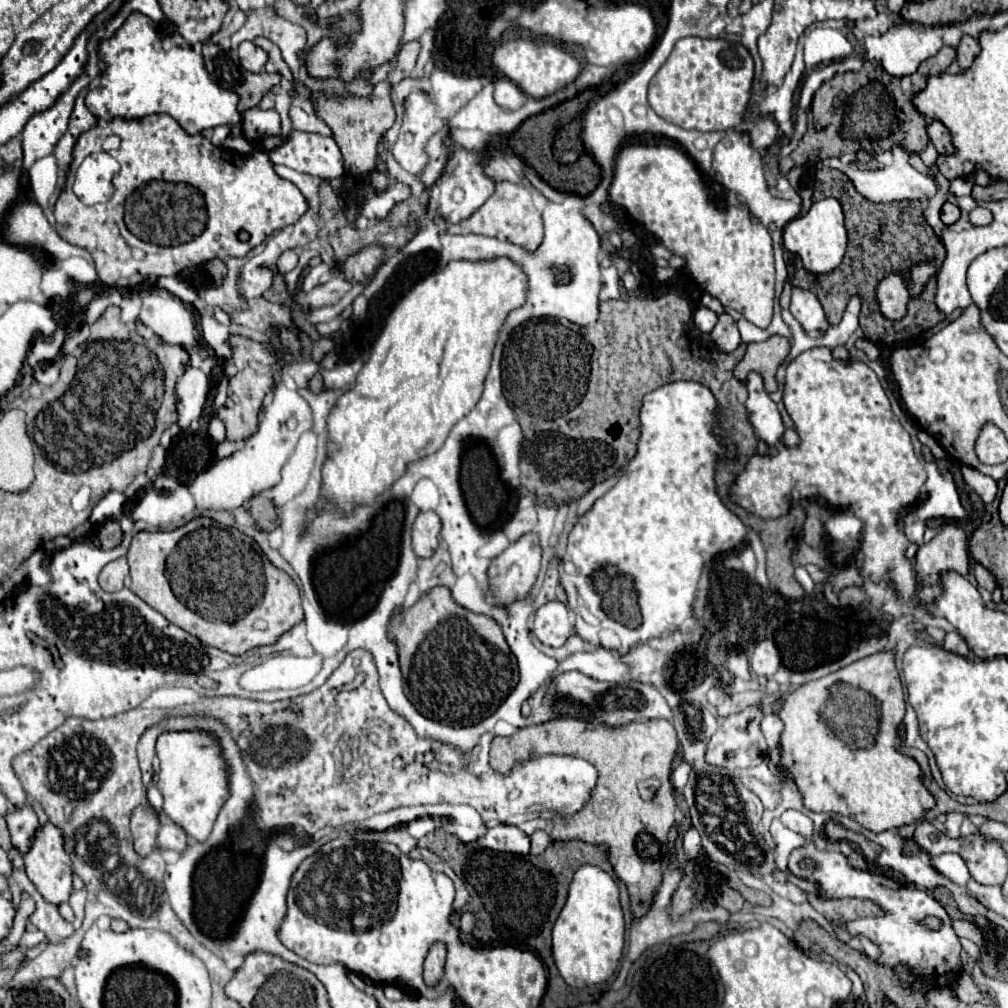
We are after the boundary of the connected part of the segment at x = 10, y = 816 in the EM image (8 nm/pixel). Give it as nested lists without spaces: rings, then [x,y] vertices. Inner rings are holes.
[[[22,805],[22,807],[16,807],[14,811],[8,811],[4,819],[8,823],[12,845],[18,847],[20,853],[26,853],[26,849],[30,849],[30,837],[38,827],[38,817],[34,809],[30,805]]]

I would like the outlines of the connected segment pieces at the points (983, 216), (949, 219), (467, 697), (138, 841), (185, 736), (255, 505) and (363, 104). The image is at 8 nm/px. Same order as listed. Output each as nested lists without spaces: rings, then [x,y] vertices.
[[[976,207],[974,211],[970,211],[970,223],[988,225],[990,223],[990,211],[984,209],[984,207]]]
[[[946,201],[944,207],[942,207],[942,221],[946,225],[950,225],[950,223],[958,221],[958,217],[960,217],[960,207],[954,205],[954,203],[950,203],[950,201]]]
[[[444,585],[432,587],[412,607],[402,609],[390,619],[390,637],[398,643],[400,671],[404,677],[404,693],[412,705],[434,721],[464,727],[486,719],[498,705],[510,695],[518,683],[518,665],[512,655],[500,625],[482,613],[472,613],[452,599],[452,593]]]
[[[138,805],[130,817],[134,849],[138,855],[148,855],[156,847],[156,833],[160,827],[158,815],[148,805]]]
[[[164,731],[156,741],[160,759],[158,789],[164,797],[164,813],[188,835],[204,841],[214,819],[230,795],[228,763],[222,757],[220,741],[208,731]]]
[[[256,495],[252,501],[250,501],[250,511],[256,519],[256,525],[262,529],[262,531],[272,531],[276,525],[278,525],[278,513],[276,513],[276,505],[262,497],[262,495]]]
[[[386,79],[386,81],[380,81],[374,87],[372,95],[366,97],[366,99],[356,99],[356,97],[326,99],[326,97],[320,97],[320,95],[312,95],[312,103],[318,107],[320,117],[332,129],[334,141],[338,143],[338,147],[342,151],[346,175],[366,175],[366,173],[376,169],[376,159],[368,159],[368,157],[374,155],[378,141],[396,121],[396,111],[394,111],[394,105],[392,105],[390,89],[392,89],[392,85]]]

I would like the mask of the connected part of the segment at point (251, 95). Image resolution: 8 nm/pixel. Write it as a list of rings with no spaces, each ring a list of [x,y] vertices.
[[[204,43],[202,57],[204,57],[204,67],[210,73],[212,81],[224,89],[238,93],[240,113],[258,107],[260,99],[274,85],[280,83],[280,75],[270,75],[266,71],[260,73],[246,71],[244,67],[240,67],[236,51],[224,51],[214,43]]]

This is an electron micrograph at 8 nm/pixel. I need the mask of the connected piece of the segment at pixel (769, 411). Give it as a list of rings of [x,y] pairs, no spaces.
[[[752,371],[746,379],[746,389],[748,389],[748,399],[746,399],[746,409],[750,413],[750,423],[756,429],[756,435],[764,439],[768,445],[780,443],[780,437],[784,433],[784,425],[778,413],[776,403],[770,399],[770,395],[764,389],[764,381],[760,373]]]

